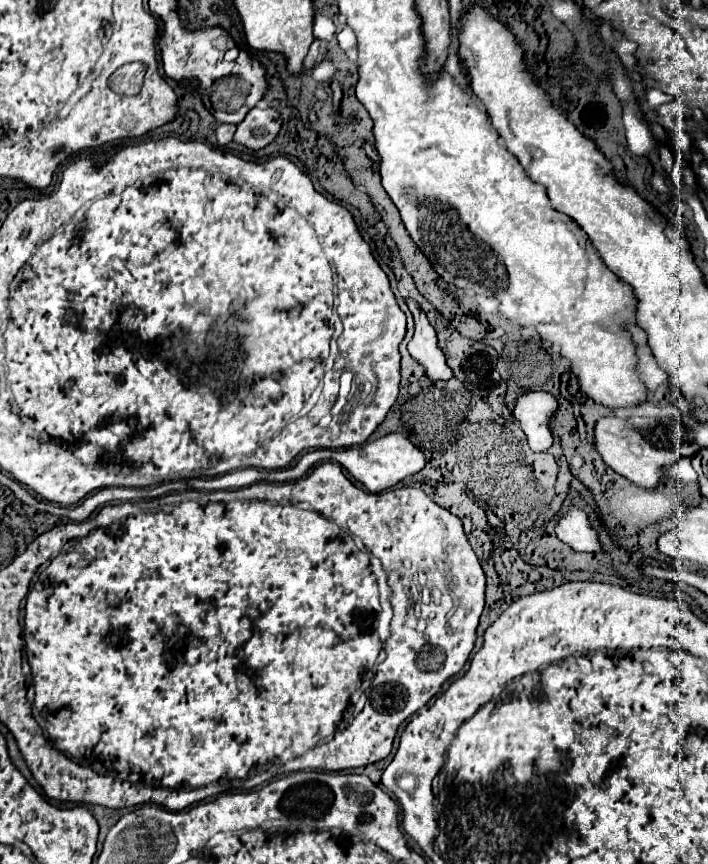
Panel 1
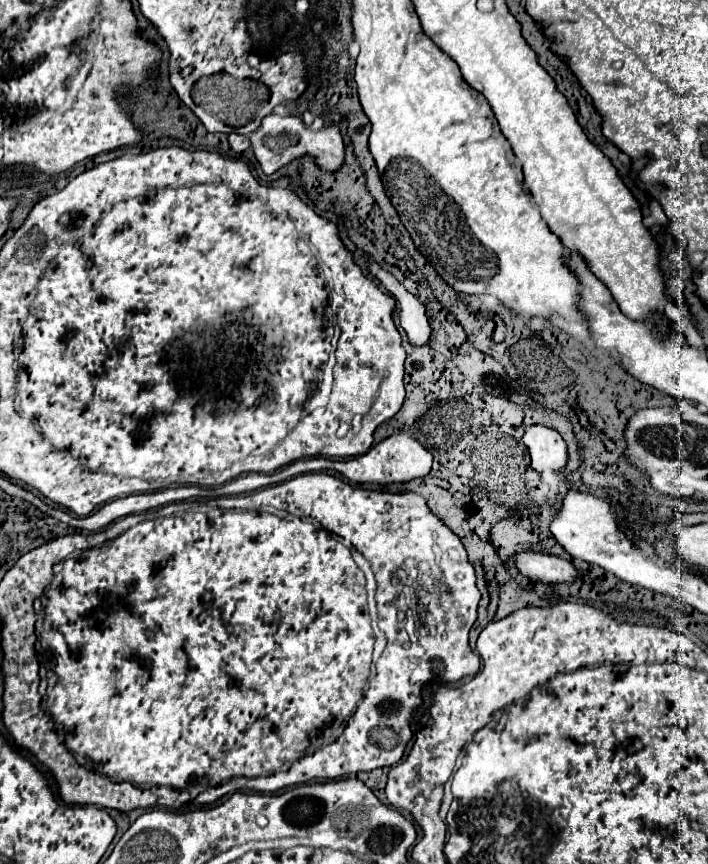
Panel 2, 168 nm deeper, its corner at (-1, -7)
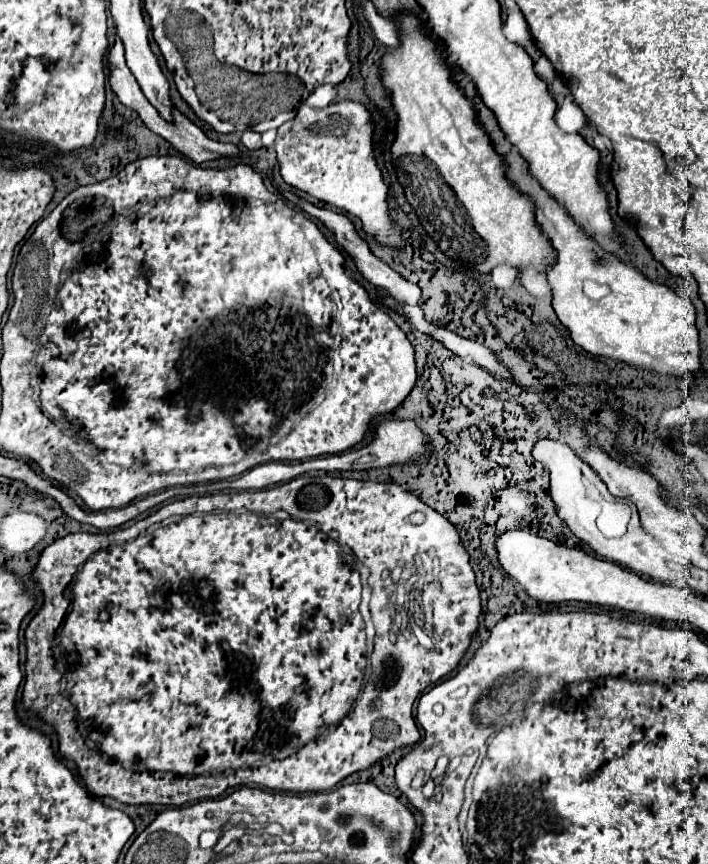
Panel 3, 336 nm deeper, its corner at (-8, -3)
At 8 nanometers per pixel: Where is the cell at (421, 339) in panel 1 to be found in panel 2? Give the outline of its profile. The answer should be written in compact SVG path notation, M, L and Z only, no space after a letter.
M368 257L368 271L394 295L398 307L400 307L400 325L408 333L410 343L414 345L426 345L430 341L430 325L426 319L424 305L404 289L402 283L398 283L388 271L384 271L372 257Z

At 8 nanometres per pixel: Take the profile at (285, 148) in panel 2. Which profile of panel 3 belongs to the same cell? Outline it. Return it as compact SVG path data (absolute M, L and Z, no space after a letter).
M339 101L323 109L299 105L297 115L277 129L277 139L273 147L277 151L279 171L285 183L307 191L315 199L321 199L339 209L345 209L351 215L357 215L363 221L363 229L371 233L379 243L389 243L389 247L403 247L401 229L393 225L387 215L387 185L383 183L381 171L373 157L373 127L369 123L369 111L365 109L365 105L355 101Z

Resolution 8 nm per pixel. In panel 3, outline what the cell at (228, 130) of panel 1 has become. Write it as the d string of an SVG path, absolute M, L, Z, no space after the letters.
M245 131L243 137L241 137L241 143L243 143L247 149L259 149L259 147L261 147L261 135L255 133L255 131Z

